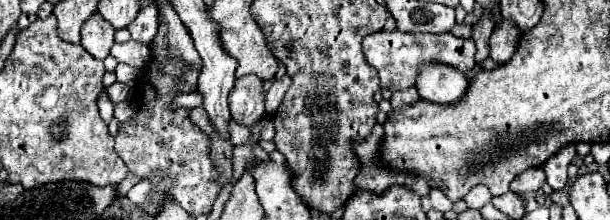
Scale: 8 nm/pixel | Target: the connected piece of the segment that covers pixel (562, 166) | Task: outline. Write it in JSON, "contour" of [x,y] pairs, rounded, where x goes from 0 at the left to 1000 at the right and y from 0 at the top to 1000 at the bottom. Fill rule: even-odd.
{"contour":[[[925,664],[915,700],[908,700],[908,718],[902,718],[902,736],[895,736],[892,782],[895,782],[895,827],[905,845],[905,864],[921,864],[931,827],[931,745],[934,727],[944,709],[941,664]]]}

